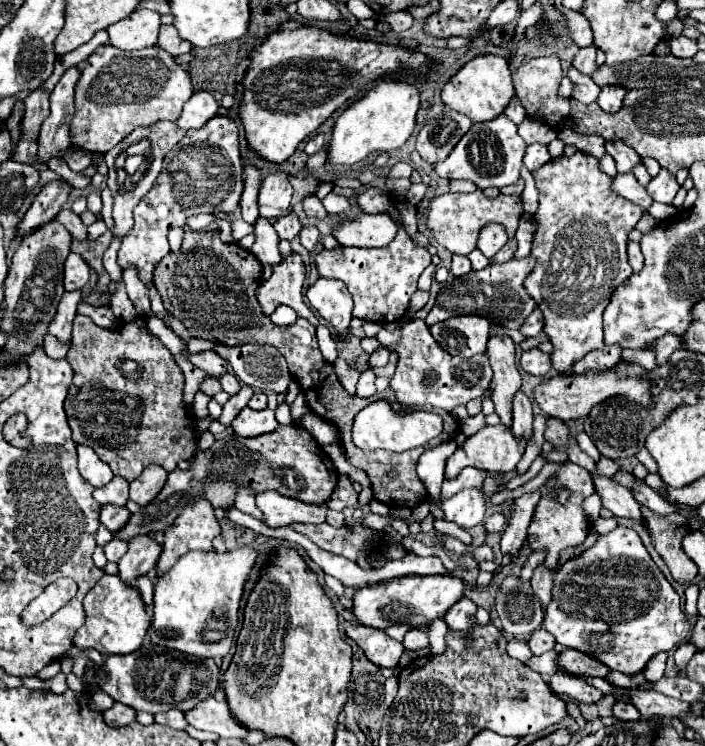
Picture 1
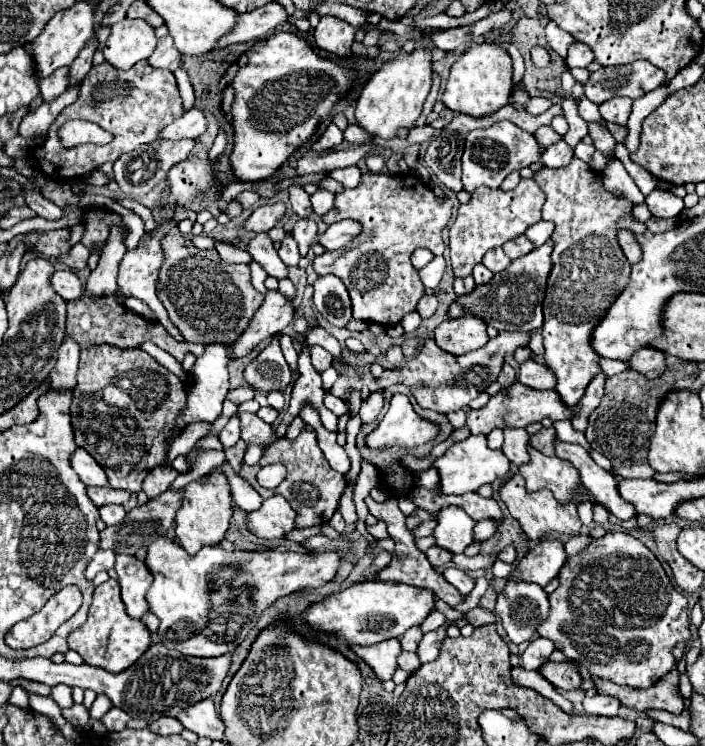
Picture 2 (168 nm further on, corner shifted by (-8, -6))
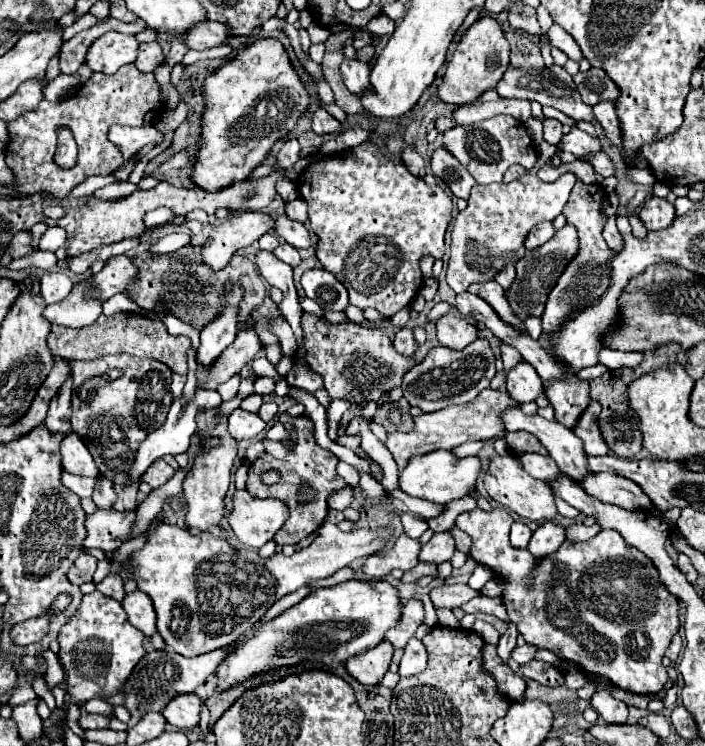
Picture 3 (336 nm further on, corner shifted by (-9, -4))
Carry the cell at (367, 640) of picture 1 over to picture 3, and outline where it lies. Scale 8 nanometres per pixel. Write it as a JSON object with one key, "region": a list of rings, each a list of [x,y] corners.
{"region":[[[381,641],[377,647],[361,653],[361,655],[353,655],[345,663],[345,667],[359,683],[377,685],[389,669],[393,651],[395,651],[395,647],[389,641]]]}

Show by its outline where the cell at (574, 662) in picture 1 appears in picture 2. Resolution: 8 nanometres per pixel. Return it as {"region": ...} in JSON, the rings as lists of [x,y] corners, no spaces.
{"region":[[[548,661],[544,667],[540,667],[540,673],[556,689],[578,689],[582,681],[576,665],[572,663],[550,663]]]}

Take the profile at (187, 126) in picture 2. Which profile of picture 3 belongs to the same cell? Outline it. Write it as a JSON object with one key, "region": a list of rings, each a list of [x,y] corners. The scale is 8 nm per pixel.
{"region":[[[117,125],[117,127],[111,127],[111,131],[109,131],[109,139],[113,139],[113,143],[121,147],[125,159],[129,159],[143,145],[149,145],[149,143],[151,145],[161,145],[163,137],[165,137],[165,133],[159,131],[159,129],[155,129],[153,125],[139,127],[139,129],[119,127]]]}

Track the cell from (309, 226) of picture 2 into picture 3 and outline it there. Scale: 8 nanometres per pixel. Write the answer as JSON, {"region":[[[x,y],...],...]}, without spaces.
{"region":[[[295,199],[293,203],[287,203],[287,217],[299,223],[307,221],[307,203],[303,199]]]}

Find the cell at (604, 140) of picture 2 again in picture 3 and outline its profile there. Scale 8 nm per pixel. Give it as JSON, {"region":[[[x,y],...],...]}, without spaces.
{"region":[[[559,65],[553,67],[545,67],[543,71],[523,71],[523,69],[515,69],[509,67],[501,79],[501,83],[497,83],[497,93],[501,97],[519,97],[519,99],[529,99],[529,101],[539,101],[541,105],[551,105],[559,111],[563,111],[565,115],[573,117],[575,121],[589,121],[595,123],[595,115],[593,115],[593,107],[581,101],[581,95],[577,93],[577,85],[573,81],[573,77]]]}

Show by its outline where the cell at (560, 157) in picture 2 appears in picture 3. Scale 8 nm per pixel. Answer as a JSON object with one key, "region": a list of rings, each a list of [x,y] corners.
{"region":[[[571,129],[571,133],[563,135],[561,139],[561,149],[559,151],[569,151],[575,157],[581,157],[585,153],[597,153],[601,149],[599,141],[595,141],[593,137],[589,137],[587,133],[583,133],[581,129]]]}

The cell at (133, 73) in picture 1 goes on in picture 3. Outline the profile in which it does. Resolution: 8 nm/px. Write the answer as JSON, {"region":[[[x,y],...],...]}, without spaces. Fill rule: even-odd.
{"region":[[[133,63],[121,67],[121,71],[107,75],[107,73],[93,73],[91,79],[69,99],[65,99],[63,103],[49,103],[49,101],[41,101],[37,105],[35,111],[29,111],[25,115],[21,115],[19,119],[15,119],[13,123],[7,123],[9,133],[11,133],[11,143],[7,147],[7,165],[13,169],[13,173],[17,175],[17,191],[23,195],[33,195],[37,191],[49,191],[55,197],[67,197],[69,191],[79,185],[83,179],[91,177],[91,175],[109,175],[113,173],[117,167],[121,167],[125,163],[121,149],[111,143],[107,139],[109,127],[111,125],[123,125],[123,127],[143,127],[143,125],[153,125],[155,121],[155,111],[161,109],[163,103],[163,93],[159,89],[159,83],[155,79],[153,73],[141,73],[137,67],[133,67]],[[67,125],[73,131],[73,137],[77,141],[79,147],[79,155],[77,155],[77,163],[69,169],[63,169],[59,165],[55,165],[53,159],[53,149],[55,149],[55,131],[57,127]]]}

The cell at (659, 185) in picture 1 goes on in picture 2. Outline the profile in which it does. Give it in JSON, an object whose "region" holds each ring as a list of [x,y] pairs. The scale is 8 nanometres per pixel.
{"region":[[[654,189],[650,195],[648,195],[648,211],[652,213],[652,217],[658,217],[658,219],[672,219],[672,217],[678,217],[684,209],[684,201],[668,191],[660,191],[660,189]]]}

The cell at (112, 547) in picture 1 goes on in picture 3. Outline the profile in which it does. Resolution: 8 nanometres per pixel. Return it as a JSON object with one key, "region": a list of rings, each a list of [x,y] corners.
{"region":[[[81,553],[75,565],[69,569],[69,581],[75,585],[83,585],[93,581],[93,573],[97,569],[97,559],[89,553]]]}

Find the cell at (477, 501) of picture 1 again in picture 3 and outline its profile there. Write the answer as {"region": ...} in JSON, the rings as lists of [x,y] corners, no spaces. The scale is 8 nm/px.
{"region":[[[451,531],[435,533],[423,547],[421,547],[421,559],[419,561],[431,561],[431,563],[443,563],[453,557],[455,551],[455,539]]]}

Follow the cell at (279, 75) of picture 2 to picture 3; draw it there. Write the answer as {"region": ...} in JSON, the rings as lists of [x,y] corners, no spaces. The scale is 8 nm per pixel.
{"region":[[[271,37],[243,47],[229,63],[209,75],[203,85],[203,95],[203,133],[191,177],[207,191],[245,181],[263,163],[273,145],[295,129],[299,117],[311,105],[309,91],[289,61],[285,47]]]}

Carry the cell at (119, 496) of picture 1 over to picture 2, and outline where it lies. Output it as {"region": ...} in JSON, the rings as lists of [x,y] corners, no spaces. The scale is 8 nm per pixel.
{"region":[[[86,487],[86,493],[90,497],[90,501],[100,507],[100,505],[108,505],[108,503],[128,503],[130,493],[122,491],[122,489],[112,489],[112,487]]]}

